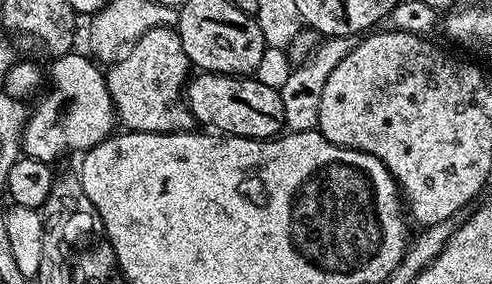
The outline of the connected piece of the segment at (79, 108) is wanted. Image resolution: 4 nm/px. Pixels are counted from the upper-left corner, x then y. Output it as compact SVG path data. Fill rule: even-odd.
M60 55L54 60L51 71L49 67L51 88L36 107L34 104L23 130L21 151L26 158L54 164L66 151L88 151L116 130L117 116L107 88L107 76L94 58L84 55Z

